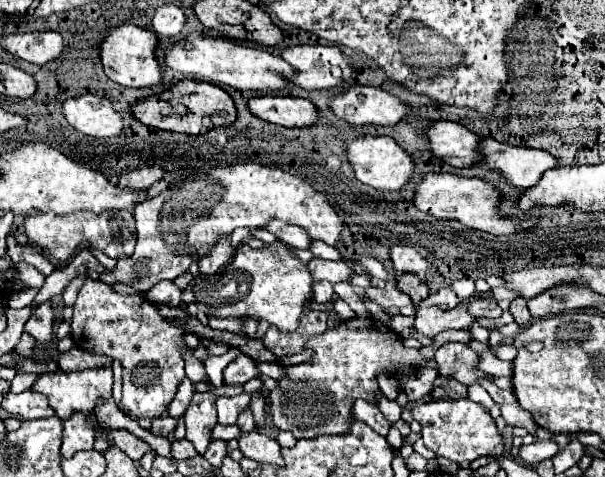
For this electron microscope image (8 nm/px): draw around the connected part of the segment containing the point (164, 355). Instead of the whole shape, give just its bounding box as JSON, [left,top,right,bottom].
[71,277,187,419]

